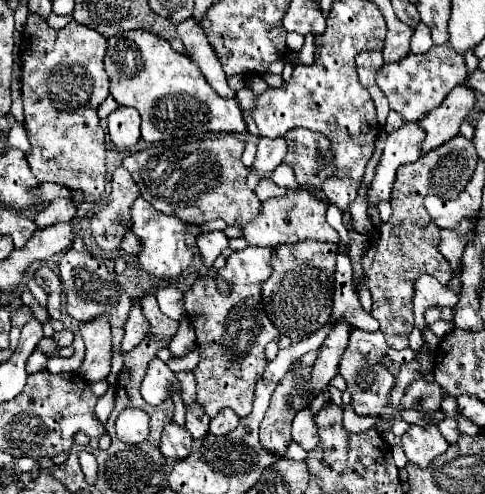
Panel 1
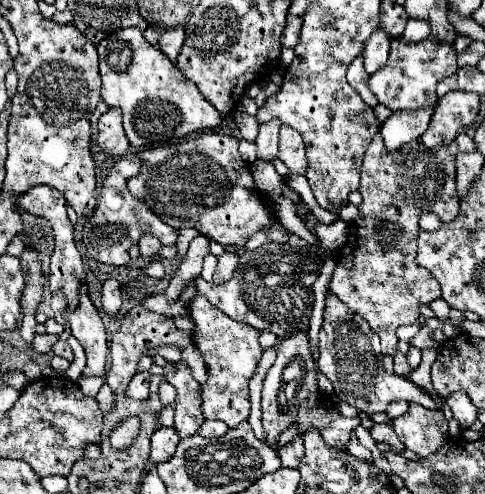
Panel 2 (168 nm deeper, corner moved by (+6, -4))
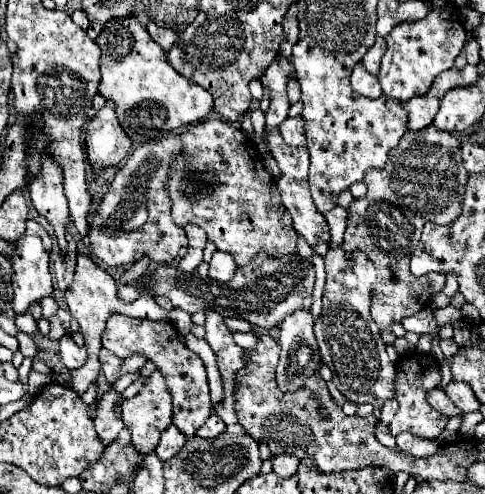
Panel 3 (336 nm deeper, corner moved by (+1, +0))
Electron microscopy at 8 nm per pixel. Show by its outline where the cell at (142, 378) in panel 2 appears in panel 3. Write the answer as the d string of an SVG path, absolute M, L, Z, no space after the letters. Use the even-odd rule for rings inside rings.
M109 390L107 394L103 394L101 400L97 402L97 418L93 420L93 424L95 424L95 432L97 432L99 440L105 446L109 446L123 428L123 420L117 414L117 408L121 404L123 404L123 400L115 390Z

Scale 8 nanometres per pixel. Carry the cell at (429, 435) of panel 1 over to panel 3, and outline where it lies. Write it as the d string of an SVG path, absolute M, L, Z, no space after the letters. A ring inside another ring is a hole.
M415 350L403 354L403 358L397 360L395 364L397 368L397 380L395 380L395 398L399 402L399 410L393 418L393 422L389 424L389 434L397 436L401 432L411 432L415 436L425 436L427 440L437 438L445 424L447 424L447 416L441 416L441 412L437 412L435 408L431 408L425 400L427 392L433 388L439 388L441 382L441 372L439 372L439 362L435 358L429 358L429 354L417 354Z

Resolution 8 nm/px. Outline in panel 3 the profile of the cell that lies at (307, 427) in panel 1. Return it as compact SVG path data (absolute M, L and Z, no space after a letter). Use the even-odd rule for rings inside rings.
M279 454L275 456L273 460L273 472L281 478L289 478L297 472L297 466L299 466L299 458L297 456L289 456L289 454Z

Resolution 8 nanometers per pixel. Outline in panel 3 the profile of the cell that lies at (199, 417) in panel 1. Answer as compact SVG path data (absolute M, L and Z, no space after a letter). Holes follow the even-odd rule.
M115 314L109 318L107 328L103 332L103 348L113 352L119 358L129 358L133 354L141 354L155 364L155 368L163 374L165 384L173 398L173 424L185 434L193 436L211 416L211 402L209 402L209 388L205 366L197 354L193 354L177 336L177 328L171 322L153 322L153 320L139 320L123 314Z

